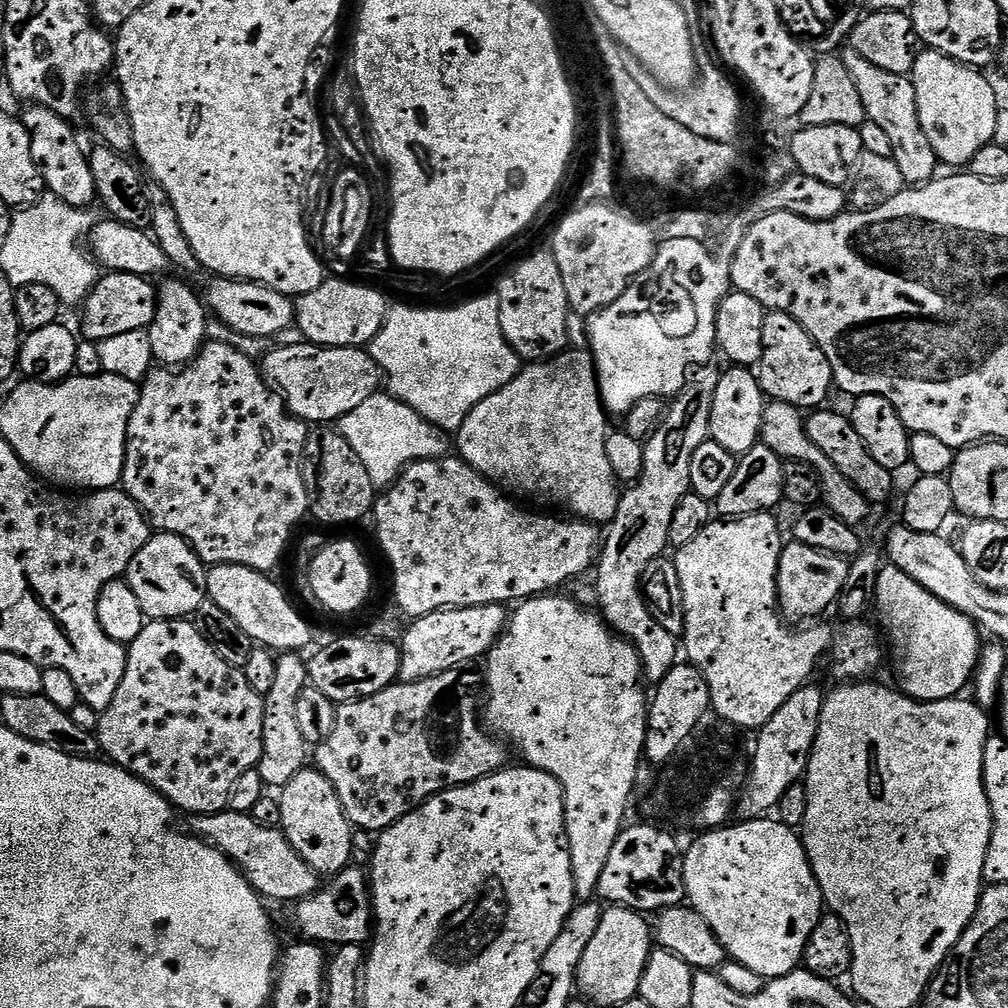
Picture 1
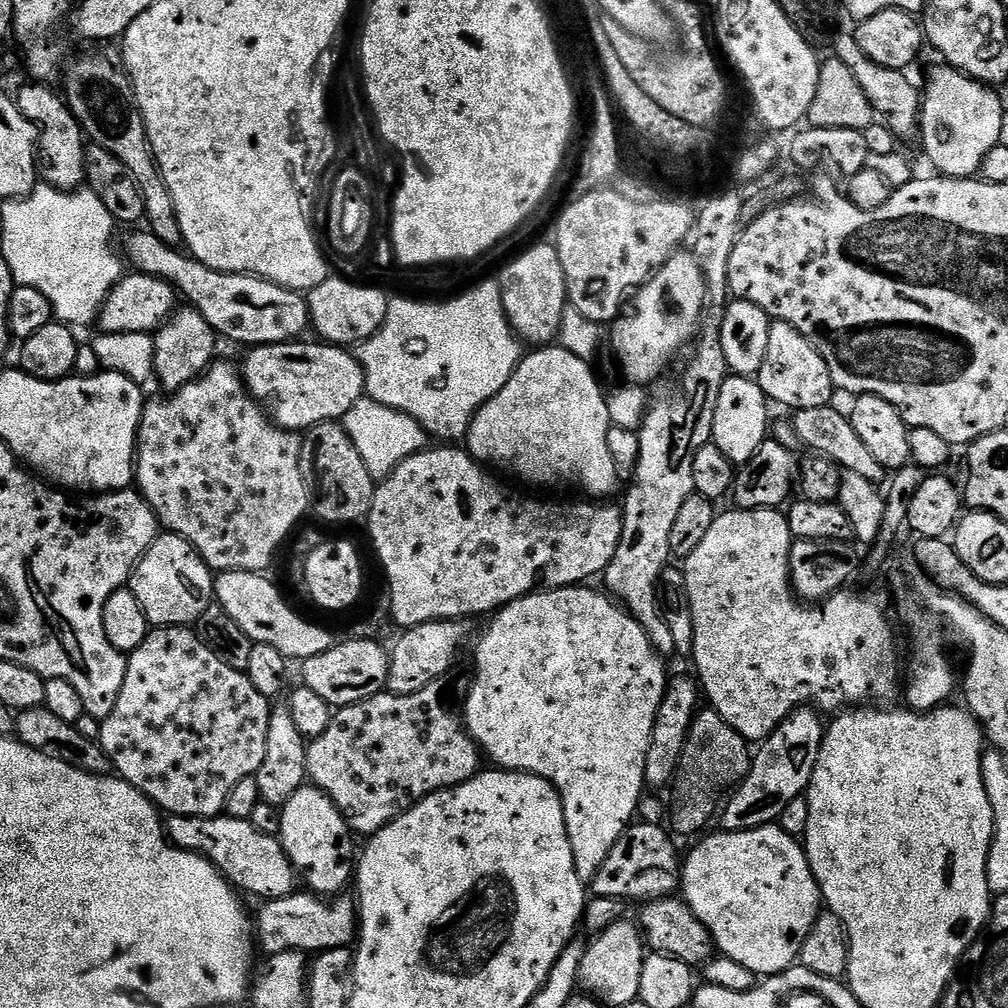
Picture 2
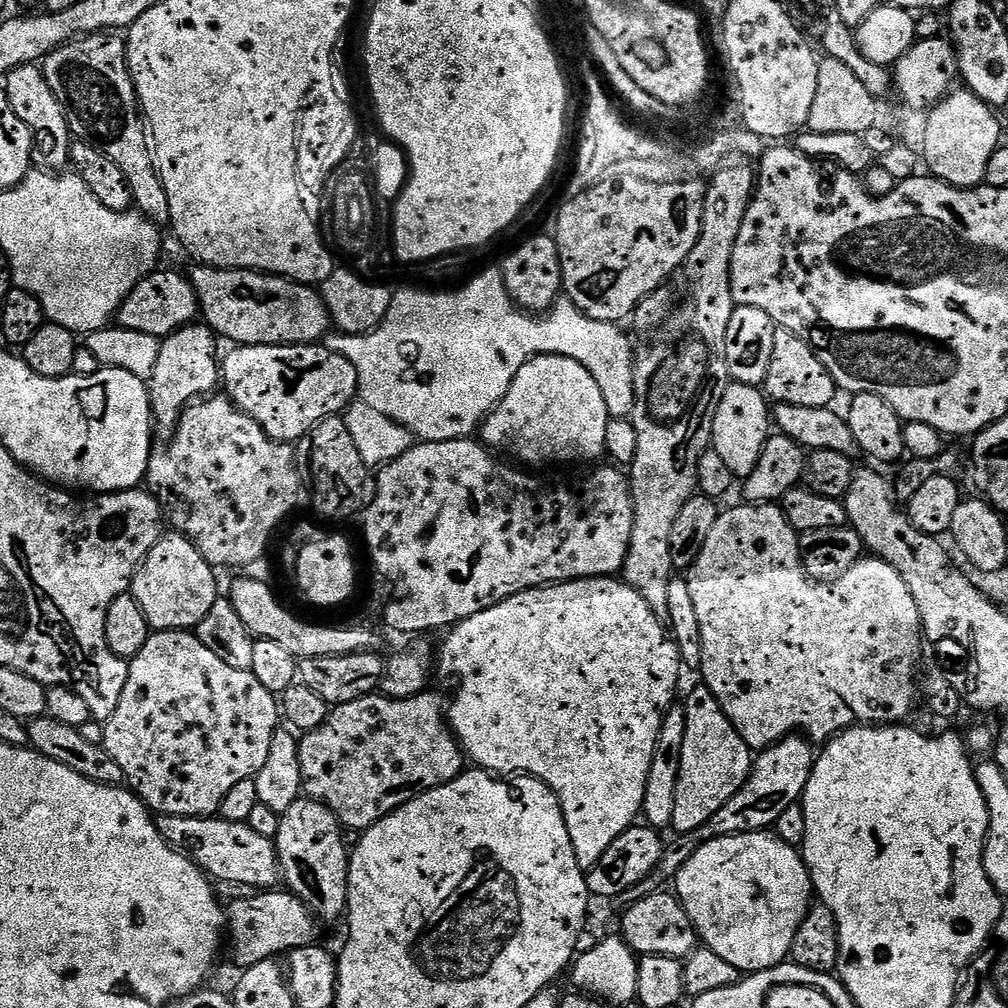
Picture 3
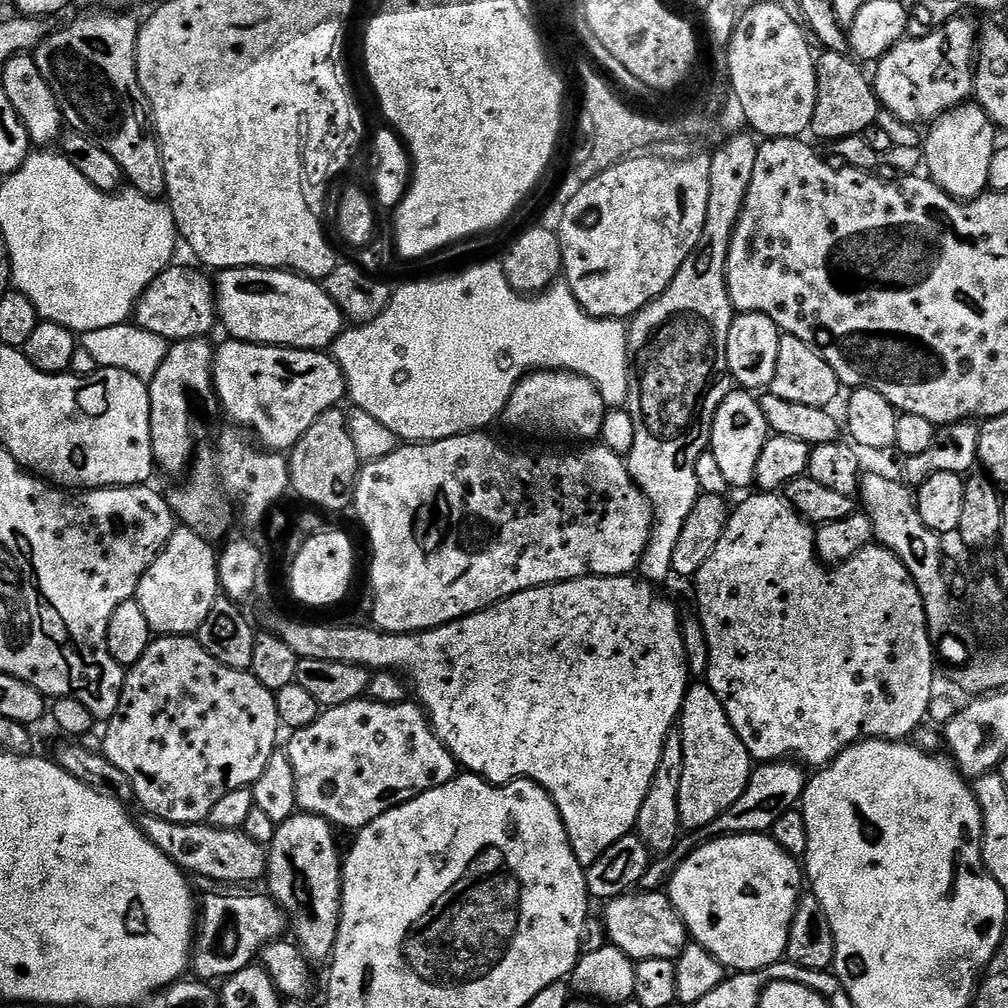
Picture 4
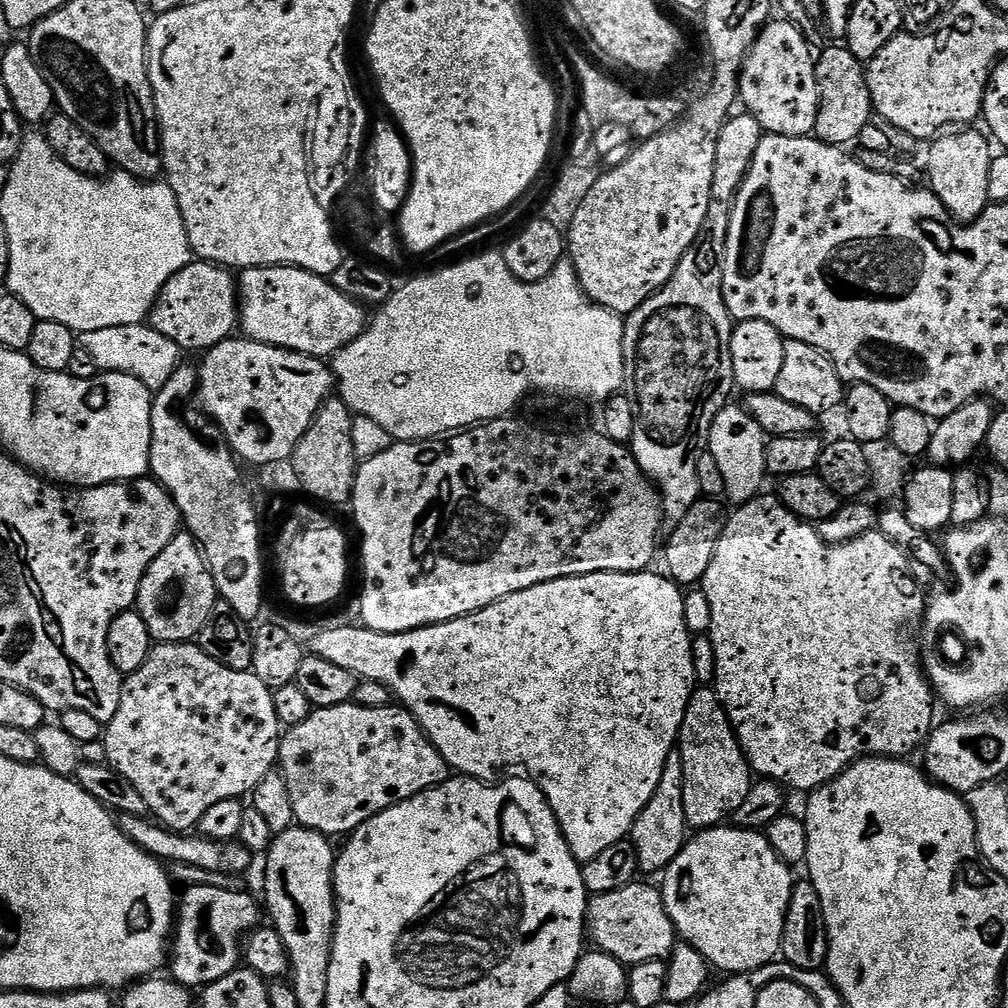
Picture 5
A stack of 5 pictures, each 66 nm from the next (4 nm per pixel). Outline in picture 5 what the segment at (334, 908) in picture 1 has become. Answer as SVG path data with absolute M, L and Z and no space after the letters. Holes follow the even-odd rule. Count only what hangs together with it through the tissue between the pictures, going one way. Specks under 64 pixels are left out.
M196 884L184 893L181 891L174 921L174 935L170 940L171 979L177 980L184 988L203 990L207 984L218 982L218 978L226 978L226 974L241 967L242 941L262 924L262 904L257 897L256 900L248 892L235 892L232 888L219 888L216 884Z

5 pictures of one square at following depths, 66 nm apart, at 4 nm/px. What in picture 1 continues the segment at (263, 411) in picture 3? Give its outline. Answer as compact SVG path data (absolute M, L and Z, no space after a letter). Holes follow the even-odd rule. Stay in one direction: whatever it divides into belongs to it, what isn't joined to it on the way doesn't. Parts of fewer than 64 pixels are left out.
M299 342L288 344L285 348L273 347L262 361L262 371L269 381L278 389L293 416L312 426L328 426L339 420L350 410L362 406L366 398L377 395L382 384L382 369L376 365L371 351L364 348L323 348L317 344Z

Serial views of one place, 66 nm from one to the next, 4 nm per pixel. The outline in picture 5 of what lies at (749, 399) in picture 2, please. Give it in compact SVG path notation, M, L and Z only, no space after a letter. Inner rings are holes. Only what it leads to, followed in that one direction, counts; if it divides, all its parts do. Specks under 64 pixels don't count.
M735 402L724 405L724 409L716 415L710 426L707 452L712 455L714 462L718 462L718 470L722 470L724 496L733 500L733 505L749 504L753 498L761 495L760 488L766 481L766 437L762 426L754 422L747 407L740 408Z

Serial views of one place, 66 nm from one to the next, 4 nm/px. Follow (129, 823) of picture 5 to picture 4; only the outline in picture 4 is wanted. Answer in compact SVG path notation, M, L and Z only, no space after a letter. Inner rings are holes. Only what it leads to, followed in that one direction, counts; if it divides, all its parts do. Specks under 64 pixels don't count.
M141 815L138 823L146 838L173 860L179 868L193 877L205 876L208 880L221 880L224 884L248 884L251 880L265 879L268 870L268 853L265 845L254 842L244 831L222 830L205 822L179 824L166 822L157 816Z

